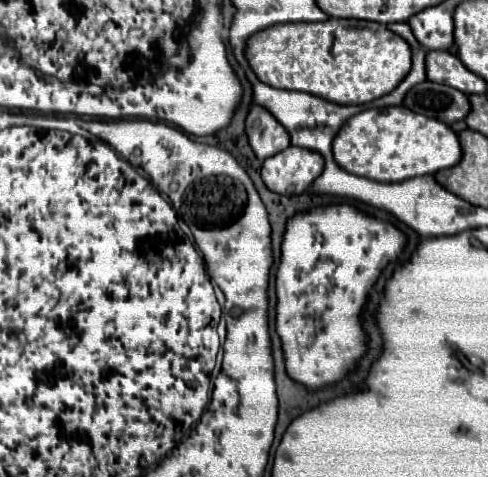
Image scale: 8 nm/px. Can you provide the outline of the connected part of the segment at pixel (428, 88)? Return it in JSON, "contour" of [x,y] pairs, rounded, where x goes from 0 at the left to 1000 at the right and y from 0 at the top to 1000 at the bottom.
{"contour":[[[869,170],[840,187],[828,208],[828,220],[914,262],[955,249],[967,229],[959,199],[939,187],[922,187],[918,178],[898,178],[889,170]]]}

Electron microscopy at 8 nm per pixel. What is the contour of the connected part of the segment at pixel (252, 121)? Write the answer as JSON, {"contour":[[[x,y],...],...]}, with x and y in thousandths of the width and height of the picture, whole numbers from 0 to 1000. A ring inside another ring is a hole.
{"contour":[[[520,220],[504,245],[504,279],[508,296],[529,333],[549,333],[586,308],[594,308],[594,287],[574,254],[533,220]]]}

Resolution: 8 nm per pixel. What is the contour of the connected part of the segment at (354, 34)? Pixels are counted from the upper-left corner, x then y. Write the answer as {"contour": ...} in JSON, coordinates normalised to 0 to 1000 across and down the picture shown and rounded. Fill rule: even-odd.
{"contour":[[[672,40],[660,48],[574,48],[549,57],[508,82],[504,119],[529,166],[549,174],[553,182],[627,191],[705,220],[742,220],[803,195],[803,187],[811,187],[844,145],[840,94],[820,73],[803,69],[791,52],[734,40]]]}

